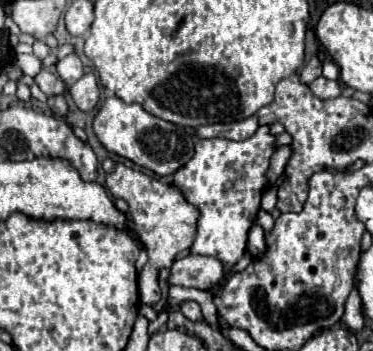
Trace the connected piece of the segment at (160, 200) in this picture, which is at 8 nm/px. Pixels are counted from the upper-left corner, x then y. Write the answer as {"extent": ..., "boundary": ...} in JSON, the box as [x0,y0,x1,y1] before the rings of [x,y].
{"extent":[107,162,199,306],"boundary":[[[117,162],[115,170],[107,174],[107,190],[115,198],[123,198],[129,204],[129,216],[133,222],[133,230],[137,232],[139,240],[147,246],[147,264],[139,276],[139,296],[143,304],[153,306],[159,298],[159,286],[157,286],[157,272],[161,268],[169,268],[179,252],[185,252],[193,238],[195,238],[195,226],[199,212],[195,206],[191,206],[183,194],[169,184],[163,184],[143,172],[131,170],[125,164]]]}

